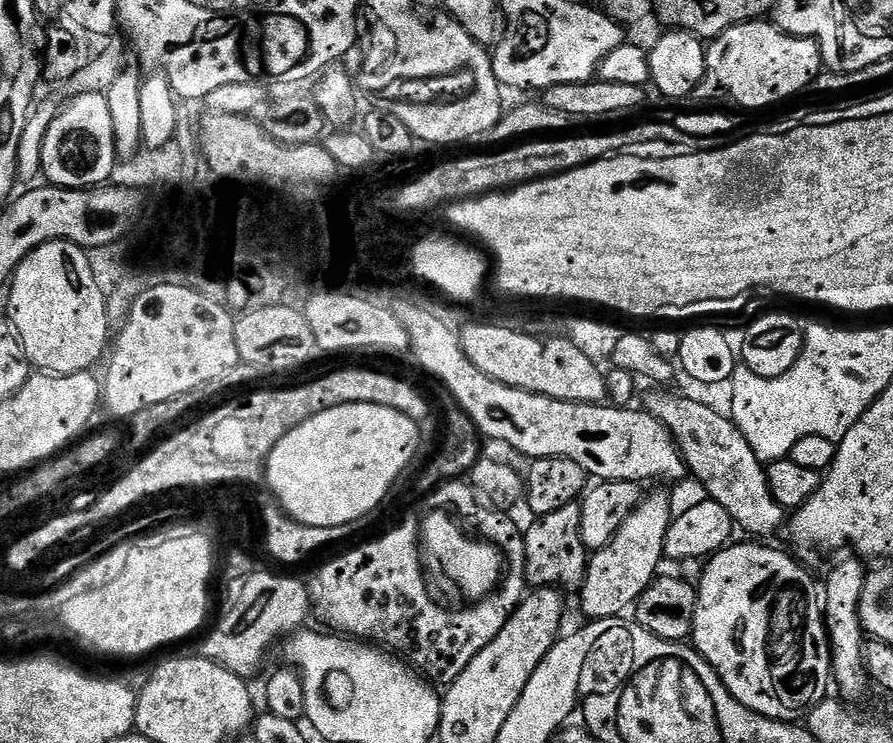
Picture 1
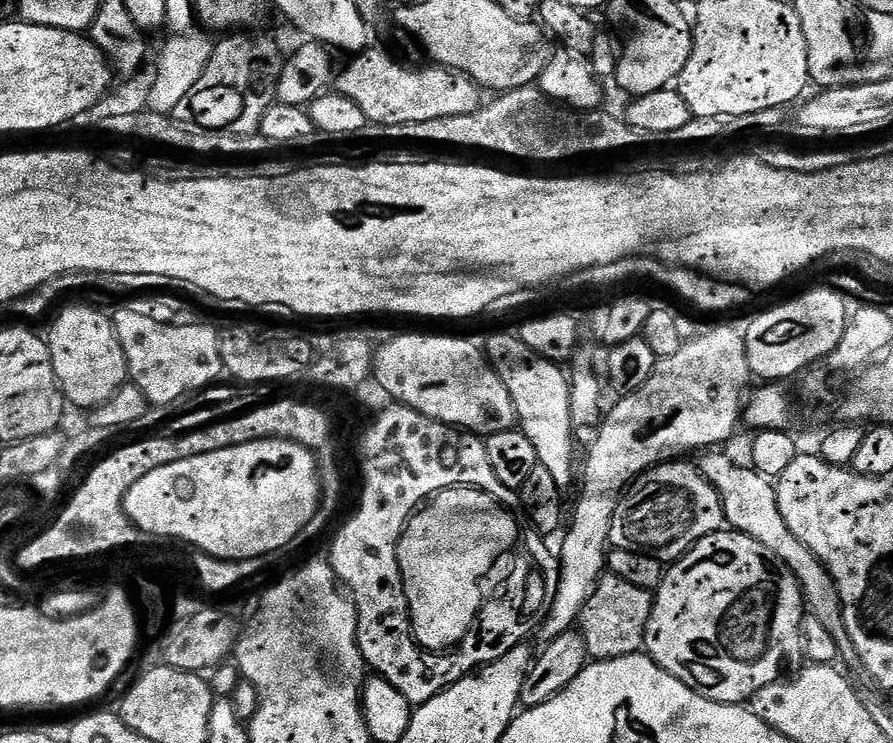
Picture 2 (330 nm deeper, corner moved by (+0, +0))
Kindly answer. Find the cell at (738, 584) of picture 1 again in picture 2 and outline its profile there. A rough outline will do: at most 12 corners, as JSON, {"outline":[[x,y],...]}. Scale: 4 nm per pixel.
{"outline":[[702,537],[644,648],[744,704],[804,656],[800,583],[762,542]]}

